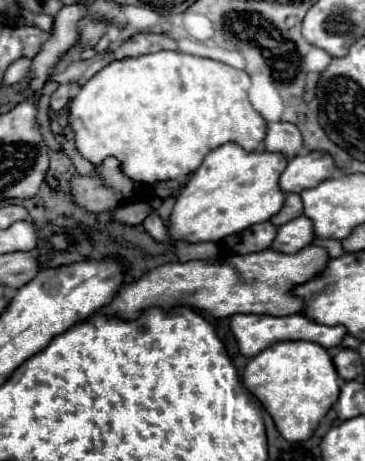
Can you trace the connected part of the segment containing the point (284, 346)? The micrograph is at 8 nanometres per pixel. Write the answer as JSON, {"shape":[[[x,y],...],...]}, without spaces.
{"shape":[[[281,341],[267,347],[247,363],[243,385],[261,401],[289,443],[309,439],[339,397],[339,375],[329,353],[311,341]]]}

